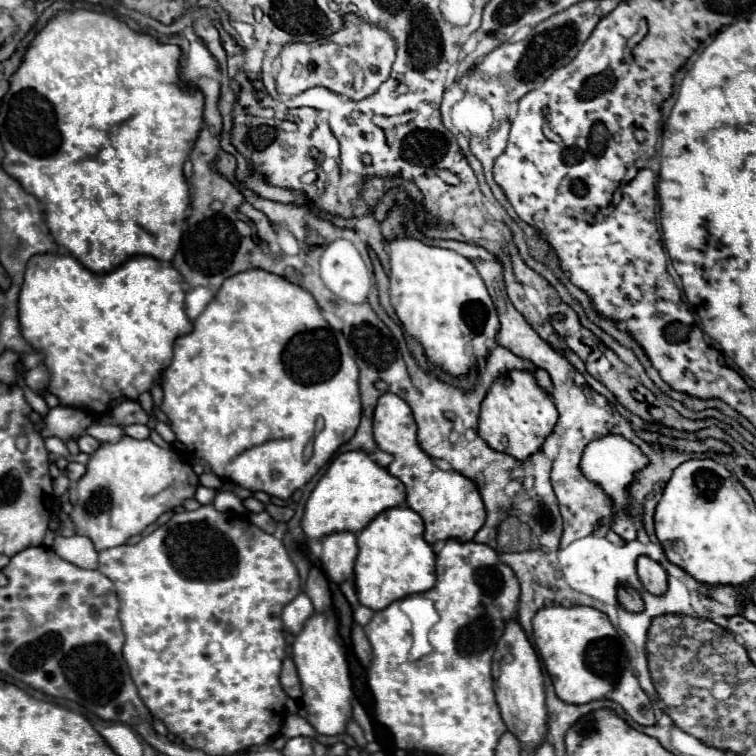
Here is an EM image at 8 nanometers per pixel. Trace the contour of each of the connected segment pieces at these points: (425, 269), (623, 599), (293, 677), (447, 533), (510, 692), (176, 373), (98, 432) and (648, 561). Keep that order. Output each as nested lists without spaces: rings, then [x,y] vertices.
[[[414,236],[386,242],[390,256],[390,302],[404,326],[418,338],[430,362],[462,376],[488,356],[486,340],[496,338],[498,314],[470,260],[454,250],[430,246]]]
[[[622,584],[618,588],[618,602],[620,602],[622,608],[626,608],[630,612],[642,612],[642,608],[644,608],[640,592],[634,590],[634,588],[630,588],[630,586],[626,586],[626,584]]]
[[[286,658],[286,660],[284,660],[282,674],[280,674],[280,684],[282,684],[284,692],[286,692],[290,698],[296,698],[296,700],[302,698],[302,686],[300,686],[298,672],[296,672],[296,666],[294,666],[292,658]]]
[[[386,392],[378,398],[378,406],[374,410],[374,440],[380,450],[394,456],[388,472],[404,482],[408,494],[406,504],[422,516],[428,532],[428,544],[450,538],[466,542],[476,536],[476,532],[484,526],[486,520],[484,504],[476,486],[460,472],[442,472],[432,464],[432,458],[420,448],[416,440],[416,422],[412,418],[410,406],[392,392]]]
[[[510,620],[504,628],[504,634],[498,640],[496,652],[494,652],[494,666],[492,676],[496,680],[496,702],[502,712],[502,720],[508,726],[508,730],[526,746],[536,748],[546,738],[546,704],[544,704],[544,676],[542,666],[538,660],[536,650],[532,648],[526,632],[518,624],[518,620]]]
[[[252,268],[250,272],[238,272],[238,276],[230,276],[230,280],[222,282],[222,288],[216,292],[214,300],[206,306],[206,312],[202,312],[202,316],[198,316],[198,320],[194,320],[192,332],[186,336],[180,336],[174,342],[174,362],[170,362],[170,366],[164,372],[162,390],[164,390],[164,400],[162,400],[164,414],[168,416],[176,438],[182,444],[186,444],[186,448],[190,452],[194,452],[195,457],[208,462],[212,466],[212,472],[218,474],[220,478],[229,480],[242,488],[250,488],[254,492],[262,490],[262,492],[278,496],[278,498],[290,498],[294,490],[302,488],[336,454],[336,450],[354,436],[354,432],[360,424],[360,416],[362,416],[360,392],[358,392],[358,366],[354,360],[354,350],[350,348],[348,340],[340,332],[330,328],[330,324],[324,320],[316,300],[312,298],[312,294],[308,290],[288,282],[286,278],[282,278],[278,274],[262,272],[260,268]]]
[[[94,422],[94,424],[90,424],[86,428],[86,432],[90,436],[98,438],[100,442],[116,442],[116,440],[122,438],[124,430],[120,426],[114,426],[114,424],[98,424],[98,422]]]
[[[648,556],[638,558],[638,576],[648,592],[652,592],[656,596],[666,592],[666,578],[668,576],[666,576],[664,568],[658,562],[654,562],[652,558],[648,558]]]

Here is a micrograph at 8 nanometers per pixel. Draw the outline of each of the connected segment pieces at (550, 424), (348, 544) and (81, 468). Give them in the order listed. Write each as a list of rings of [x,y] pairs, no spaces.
[[[508,370],[494,380],[482,400],[478,436],[484,438],[486,444],[494,450],[506,452],[516,460],[526,460],[542,448],[546,436],[554,430],[556,422],[558,410],[548,392],[538,386],[534,374],[528,370]]]
[[[334,532],[322,538],[322,568],[328,578],[336,584],[352,580],[354,576],[354,560],[358,556],[356,534],[354,532]]]
[[[70,462],[70,464],[66,466],[66,470],[64,470],[64,474],[66,474],[72,482],[80,480],[80,478],[84,476],[84,472],[86,472],[86,466],[84,466],[84,464],[78,464],[78,462]]]

